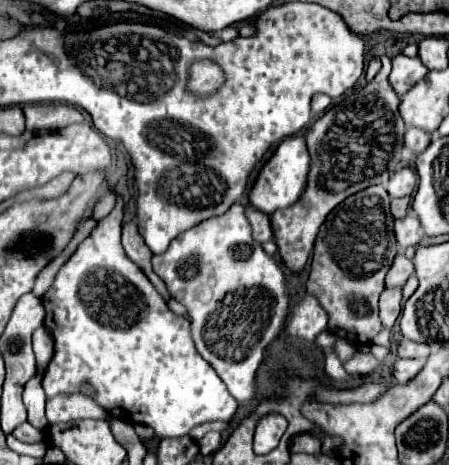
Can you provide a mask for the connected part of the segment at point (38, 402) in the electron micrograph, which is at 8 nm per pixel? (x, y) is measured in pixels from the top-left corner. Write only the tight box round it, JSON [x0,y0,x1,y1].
[24,375,48,429]

